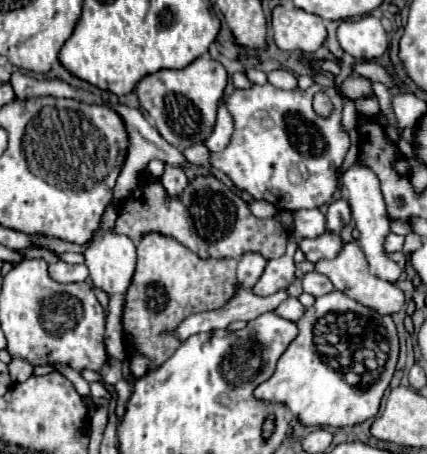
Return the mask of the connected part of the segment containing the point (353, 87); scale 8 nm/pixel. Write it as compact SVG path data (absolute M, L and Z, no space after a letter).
M354 76L354 78L348 78L344 80L344 84L340 86L340 94L350 98L350 100L356 100L364 94L370 94L372 92L372 82L368 78L362 78L362 76Z

